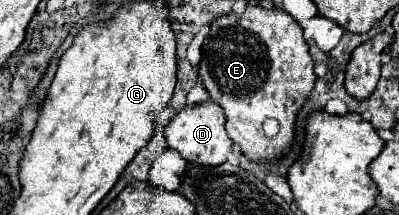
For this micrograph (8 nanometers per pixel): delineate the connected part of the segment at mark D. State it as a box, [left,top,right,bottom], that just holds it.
[166,102,234,166]

